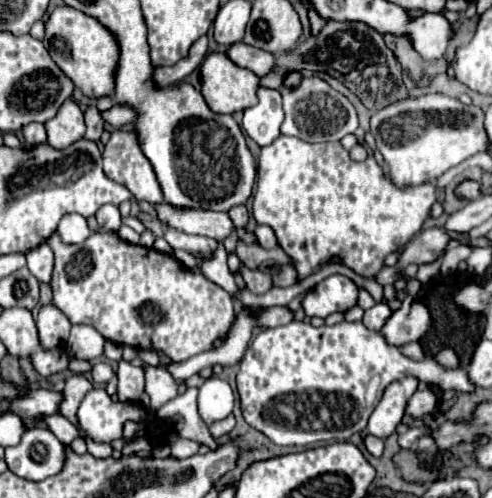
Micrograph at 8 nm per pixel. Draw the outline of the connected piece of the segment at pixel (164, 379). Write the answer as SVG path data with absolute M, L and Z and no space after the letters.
M161 356L157 366L143 366L145 370L145 392L151 400L151 410L161 408L165 402L173 400L177 396L177 382L175 378L169 374L167 366L173 360L169 356Z

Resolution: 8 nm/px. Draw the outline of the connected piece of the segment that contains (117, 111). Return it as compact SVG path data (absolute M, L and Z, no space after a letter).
M115 104L109 110L101 112L101 116L103 116L105 122L113 124L115 128L121 128L125 124L133 124L135 122L135 110L129 108L129 106L119 106L119 104Z

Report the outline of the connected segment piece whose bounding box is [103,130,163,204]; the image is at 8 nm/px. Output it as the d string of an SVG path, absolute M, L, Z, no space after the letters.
M127 130L111 132L111 138L103 150L103 172L107 178L127 186L137 200L145 200L149 204L161 204L163 194L159 188L159 182L155 178L155 172L153 172L149 160L143 156L143 152L137 144L137 136L133 132L127 132Z

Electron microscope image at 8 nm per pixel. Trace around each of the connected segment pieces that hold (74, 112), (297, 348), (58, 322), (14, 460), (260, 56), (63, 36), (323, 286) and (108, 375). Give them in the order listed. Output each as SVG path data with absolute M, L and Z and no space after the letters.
M67 100L61 106L59 114L49 122L45 122L45 128L47 128L47 144L57 150L65 150L73 142L81 140L85 134L83 112L73 100Z
M291 320L289 324L277 328L265 328L259 332L251 346L247 348L241 368L237 372L237 390L241 396L241 410L245 420L261 430L267 438L271 438L279 446L307 446L315 442L345 442L355 432L361 432L367 426L369 416L381 400L383 390L405 376L415 376L421 382L429 382L439 390L457 390L471 392L475 386L469 382L467 372L445 370L435 360L425 358L423 362L415 362L401 354L399 348L389 346L379 332L365 328L363 322L341 322L335 326L315 328L305 322Z
M53 304L43 306L39 310L37 332L39 332L39 342L43 350L65 346L65 340L69 338L69 330L71 330L71 322Z
M43 428L27 430L21 436L21 442L15 448L9 448L9 452L5 450L5 460L11 462L11 472L25 480L35 480L35 482L45 480L49 476L59 474L65 466L65 446L57 440L57 436L51 430L43 430Z
M243 42L233 44L233 46L225 52L225 56L227 56L233 64L251 70L251 72L255 72L257 76L269 74L271 68L275 66L275 56L273 56L273 54L263 52L263 50L257 50L257 48L253 48L253 46L243 44Z
M57 6L45 22L43 44L49 50L49 56L53 58L53 62L65 72L67 78L73 80L73 84L85 96L89 96L91 100L97 100L101 96L113 94L113 86L115 86L113 70L117 68L119 44L117 44L117 38L95 18L71 6Z
M331 274L317 282L303 298L301 306L307 316L327 318L333 312L345 312L357 304L359 288L343 274Z
M97 362L97 364L93 366L91 374L93 374L93 382L105 384L105 390L113 390L113 392L115 392L117 374L115 374L115 370L113 370L107 362Z

